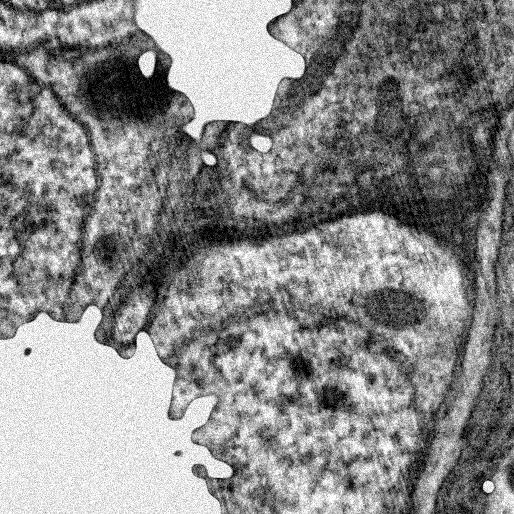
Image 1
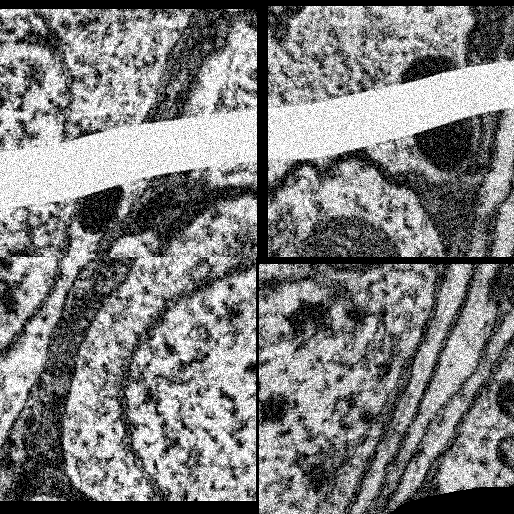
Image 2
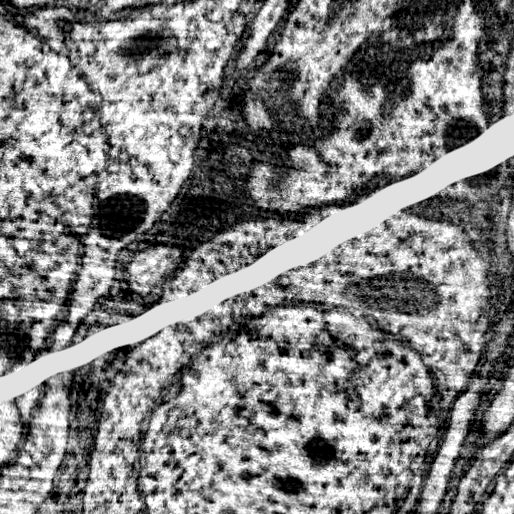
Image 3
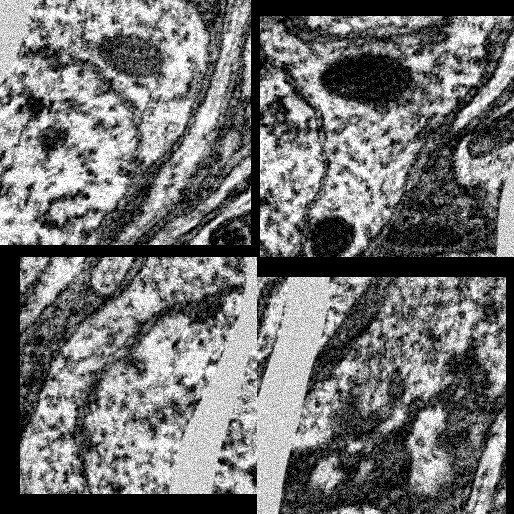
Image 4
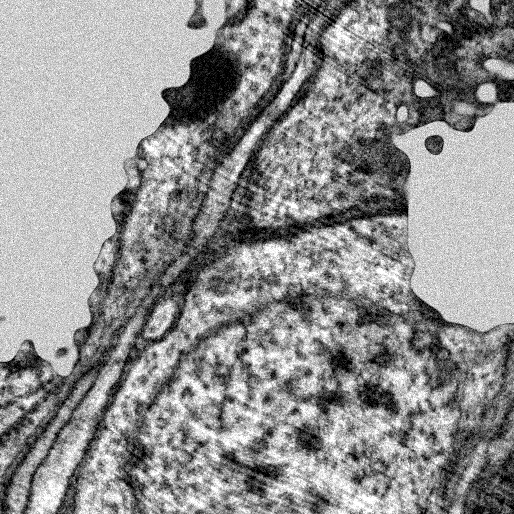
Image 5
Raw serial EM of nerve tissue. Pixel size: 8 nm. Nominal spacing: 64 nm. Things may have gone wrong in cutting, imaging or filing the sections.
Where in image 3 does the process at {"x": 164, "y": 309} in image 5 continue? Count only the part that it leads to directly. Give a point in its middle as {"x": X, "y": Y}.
{"x": 149, "y": 267}

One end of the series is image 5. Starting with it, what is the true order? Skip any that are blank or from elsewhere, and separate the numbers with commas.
5, 1, 4, 3, 2

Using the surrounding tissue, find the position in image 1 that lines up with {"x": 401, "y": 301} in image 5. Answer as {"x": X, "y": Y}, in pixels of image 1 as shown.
{"x": 360, "y": 304}

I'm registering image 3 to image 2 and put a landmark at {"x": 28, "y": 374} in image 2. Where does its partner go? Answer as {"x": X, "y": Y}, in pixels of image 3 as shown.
{"x": 52, "y": 464}

